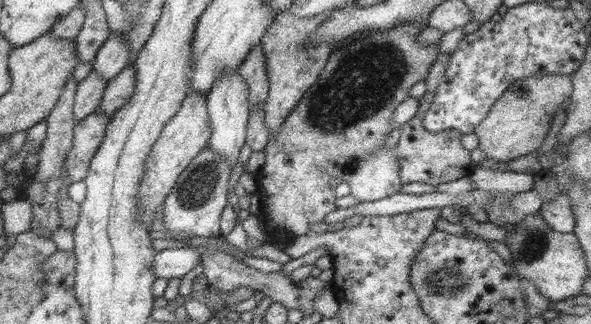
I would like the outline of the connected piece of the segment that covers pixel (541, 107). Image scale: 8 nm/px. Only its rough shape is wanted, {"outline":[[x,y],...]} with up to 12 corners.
{"outline":[[571,75],[512,82],[474,134],[490,160],[544,141]]}

